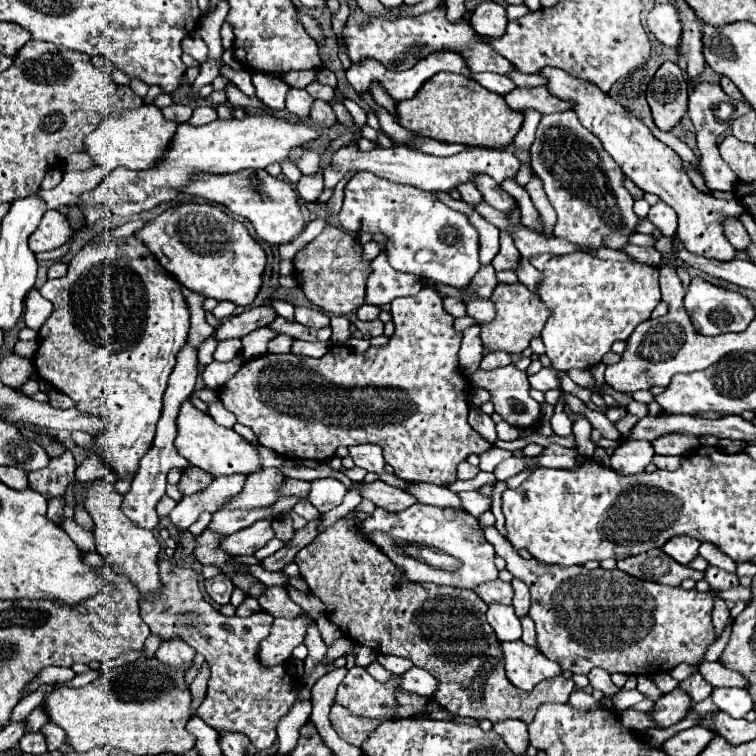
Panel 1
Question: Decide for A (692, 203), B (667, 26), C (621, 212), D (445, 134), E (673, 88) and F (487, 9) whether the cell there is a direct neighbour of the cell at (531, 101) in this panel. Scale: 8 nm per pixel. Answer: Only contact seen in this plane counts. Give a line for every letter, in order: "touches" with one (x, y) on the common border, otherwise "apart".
A: touches (561, 97)
B: apart
C: touches (558, 112)
D: touches (510, 107)
E: apart
F: apart

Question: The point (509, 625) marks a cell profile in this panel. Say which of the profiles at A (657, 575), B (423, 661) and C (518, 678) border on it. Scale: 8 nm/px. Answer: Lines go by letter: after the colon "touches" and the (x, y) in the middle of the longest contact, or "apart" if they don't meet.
A: apart
B: touches (491, 626)
C: touches (510, 641)

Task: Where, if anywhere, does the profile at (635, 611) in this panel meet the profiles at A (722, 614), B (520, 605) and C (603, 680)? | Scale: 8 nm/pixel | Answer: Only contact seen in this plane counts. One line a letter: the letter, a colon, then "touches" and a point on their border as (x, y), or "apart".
A: touches (711, 618)
B: touches (529, 592)
C: touches (601, 667)

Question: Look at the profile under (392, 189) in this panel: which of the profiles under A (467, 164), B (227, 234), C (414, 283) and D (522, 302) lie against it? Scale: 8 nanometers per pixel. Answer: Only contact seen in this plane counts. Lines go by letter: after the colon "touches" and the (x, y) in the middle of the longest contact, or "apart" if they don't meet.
A: touches (394, 181)
B: apart
C: touches (400, 270)
D: touches (495, 312)

